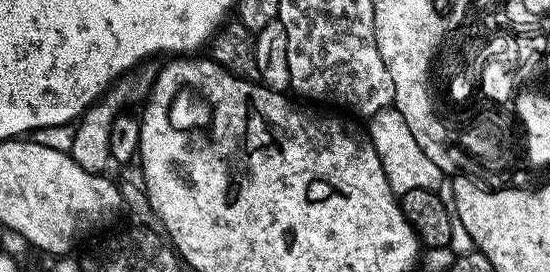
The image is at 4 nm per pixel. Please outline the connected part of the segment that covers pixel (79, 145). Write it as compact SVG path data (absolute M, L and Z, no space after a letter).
M150 59L136 65L130 69L128 73L121 74L108 89L102 93L101 97L91 108L82 113L76 122L73 130L73 142L71 143L71 151L69 156L75 159L75 163L79 163L79 167L83 167L83 171L91 171L92 173L104 174L105 168L111 165L109 155L109 140L111 139L111 123L115 123L115 119L120 113L132 110L132 105L140 106L148 101L149 94L153 91L153 84L157 82L157 71L159 65L156 60Z

